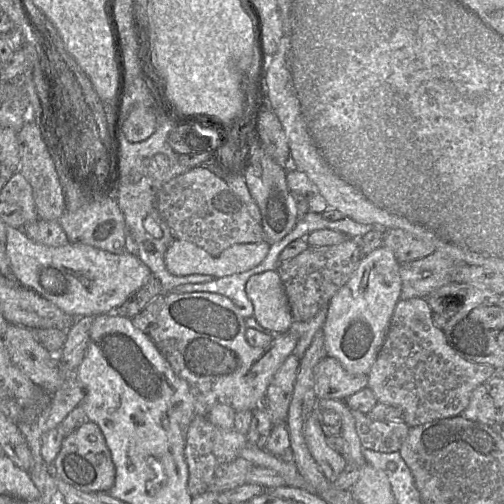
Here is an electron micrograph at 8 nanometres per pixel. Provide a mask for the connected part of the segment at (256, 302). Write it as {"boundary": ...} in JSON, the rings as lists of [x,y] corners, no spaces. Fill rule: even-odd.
{"boundary":[[[277,270],[251,276],[245,292],[253,304],[253,317],[263,328],[274,335],[289,331],[294,319]]]}

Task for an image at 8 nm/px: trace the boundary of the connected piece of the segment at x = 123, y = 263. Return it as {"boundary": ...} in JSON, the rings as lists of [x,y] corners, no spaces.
{"boundary":[[[6,226],[6,254],[15,280],[55,304],[66,314],[77,320],[83,316],[97,316],[112,313],[134,292],[140,289],[152,276],[149,267],[136,255],[124,252],[114,254],[81,243],[67,243],[51,247],[30,239],[22,228]]]}

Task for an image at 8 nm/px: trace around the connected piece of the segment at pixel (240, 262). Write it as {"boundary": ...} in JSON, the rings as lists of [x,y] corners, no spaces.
{"boundary":[[[174,239],[165,252],[164,260],[168,271],[176,276],[203,274],[222,278],[256,267],[267,256],[269,247],[270,245],[267,242],[235,244],[222,251],[218,256],[212,256],[194,243]]]}

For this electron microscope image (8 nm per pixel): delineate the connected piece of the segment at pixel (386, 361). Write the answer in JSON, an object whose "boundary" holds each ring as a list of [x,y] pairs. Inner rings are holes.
{"boundary":[[[411,298],[411,299],[400,299],[394,309],[390,325],[386,334],[384,343],[377,355],[377,358],[372,365],[368,374],[368,385],[373,394],[375,395],[378,403],[388,404],[401,410],[404,422],[411,428],[417,425],[432,422],[434,420],[440,420],[444,418],[450,418],[460,415],[469,405],[470,397],[473,390],[488,382],[491,378],[496,375],[497,370],[488,364],[480,364],[475,362],[469,362],[461,357],[447,342],[443,330],[437,328],[432,320],[432,310],[424,298]]]}

